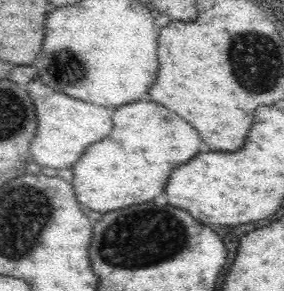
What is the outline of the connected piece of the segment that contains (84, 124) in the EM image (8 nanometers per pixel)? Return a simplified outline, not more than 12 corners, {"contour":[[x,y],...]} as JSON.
{"contour":[[28,84],[38,114],[29,151],[71,169],[108,136],[112,109]]}

